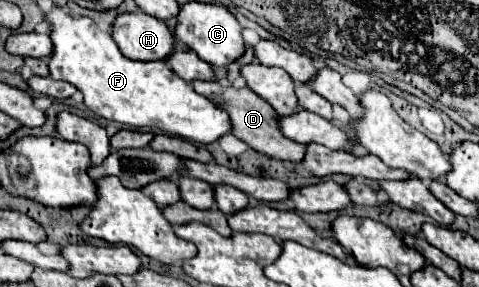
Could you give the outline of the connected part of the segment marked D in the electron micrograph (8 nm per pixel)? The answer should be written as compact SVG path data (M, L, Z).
M195 81L193 83L195 91L203 97L207 97L209 101L213 101L217 107L225 109L231 117L231 123L233 123L233 135L241 141L245 141L251 149L259 151L259 153L265 153L273 159L281 159L281 161L291 161L291 163L299 163L303 157L305 157L305 147L295 143L295 141L289 141L281 129L277 127L277 119L279 115L275 113L275 109L263 99L263 97L257 97L249 87L245 89L235 89L235 87L223 87L219 85L217 81Z

